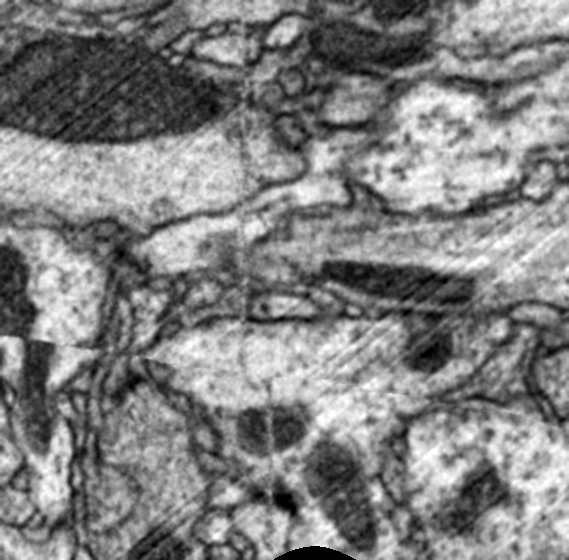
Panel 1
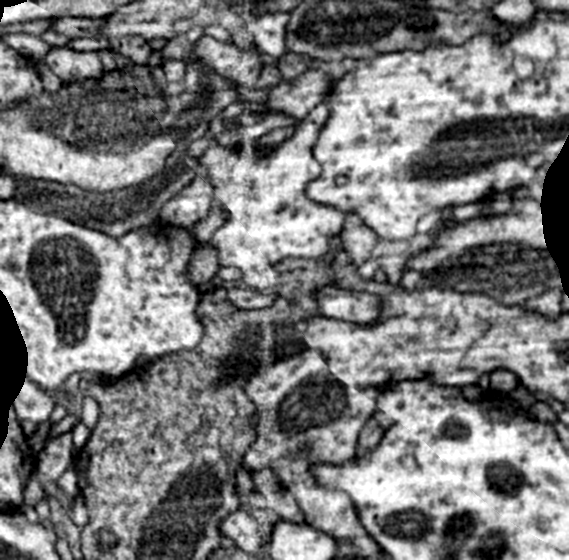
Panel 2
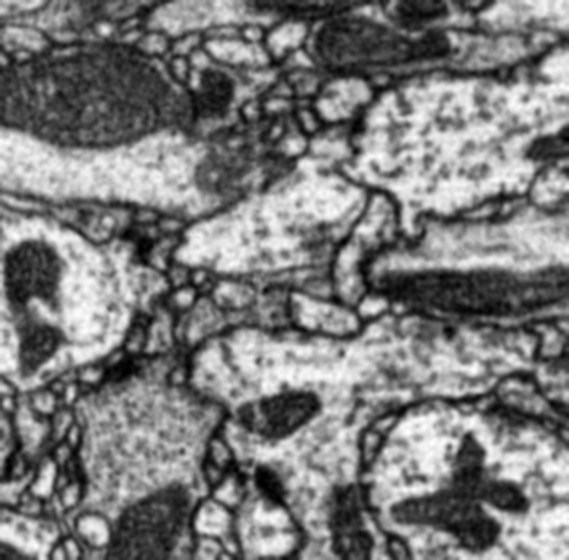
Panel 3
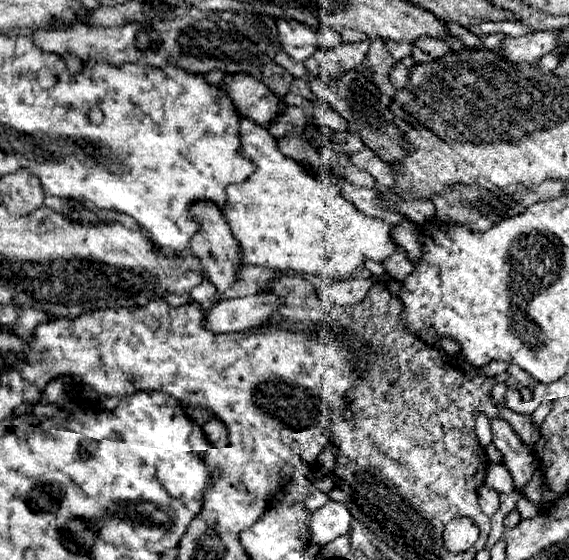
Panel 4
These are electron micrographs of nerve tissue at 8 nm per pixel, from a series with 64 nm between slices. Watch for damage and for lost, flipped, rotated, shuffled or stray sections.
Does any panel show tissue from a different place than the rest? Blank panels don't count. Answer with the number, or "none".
none

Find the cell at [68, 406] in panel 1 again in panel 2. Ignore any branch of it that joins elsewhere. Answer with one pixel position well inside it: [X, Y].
[32, 403]

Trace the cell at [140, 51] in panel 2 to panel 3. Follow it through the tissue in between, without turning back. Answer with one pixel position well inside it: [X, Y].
[154, 43]

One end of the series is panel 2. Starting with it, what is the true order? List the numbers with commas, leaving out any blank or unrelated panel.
2, 4, 3, 1

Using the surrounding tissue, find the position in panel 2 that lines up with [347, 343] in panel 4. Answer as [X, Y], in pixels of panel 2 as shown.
[243, 354]

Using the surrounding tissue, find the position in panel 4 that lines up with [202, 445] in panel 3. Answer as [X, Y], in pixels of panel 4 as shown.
[351, 446]

